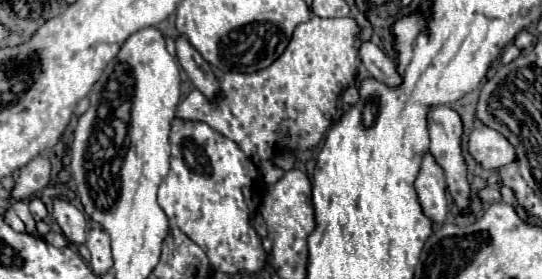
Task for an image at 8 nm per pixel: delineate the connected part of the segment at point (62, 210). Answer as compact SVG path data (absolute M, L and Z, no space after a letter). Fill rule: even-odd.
M55 198L55 202L53 202L53 218L57 220L63 234L73 244L83 244L85 242L85 216L69 200Z

